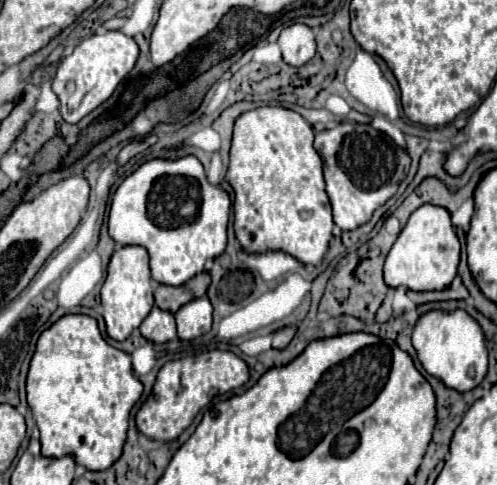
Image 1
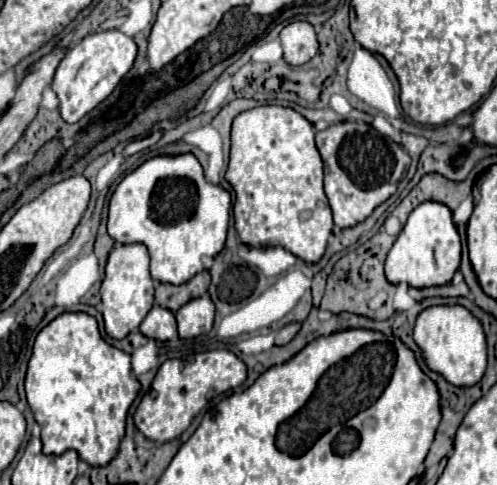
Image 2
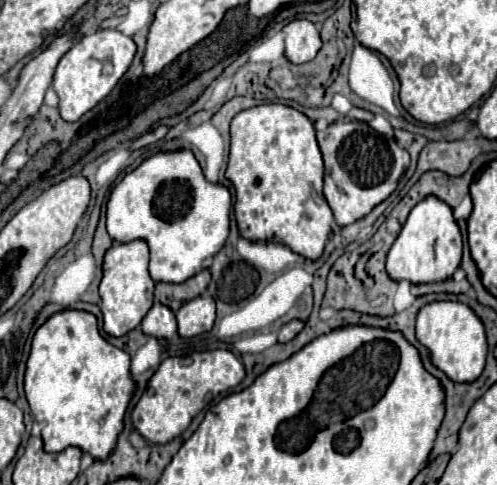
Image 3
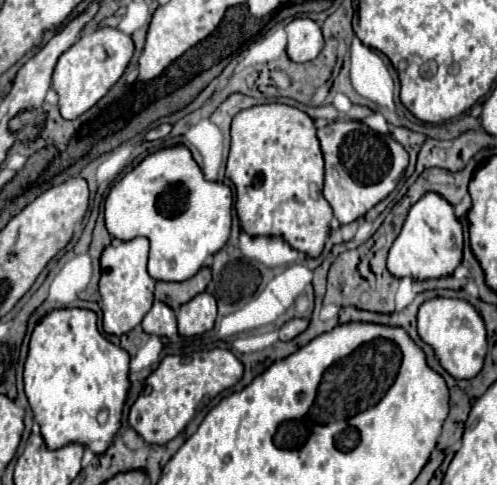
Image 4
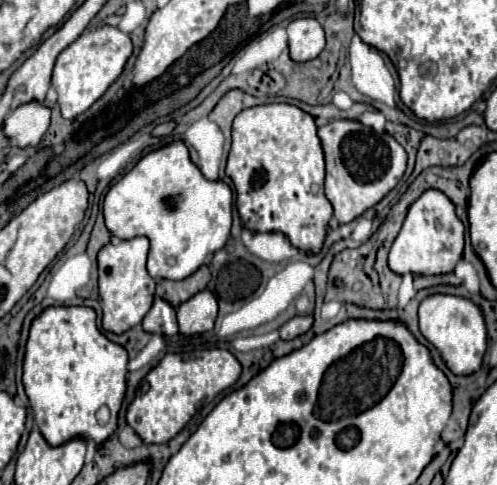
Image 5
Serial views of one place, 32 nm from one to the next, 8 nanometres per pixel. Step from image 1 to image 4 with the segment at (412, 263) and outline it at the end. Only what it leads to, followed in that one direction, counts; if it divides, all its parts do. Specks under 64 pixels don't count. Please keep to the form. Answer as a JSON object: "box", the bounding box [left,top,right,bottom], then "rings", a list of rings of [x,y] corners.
{"box":[388,192,464,280],"rings":[[[426,192],[410,208],[402,230],[390,248],[388,270],[396,278],[410,276],[418,280],[430,280],[448,276],[462,260],[462,248],[464,248],[464,234],[462,224],[454,214],[454,206],[438,192]]]}

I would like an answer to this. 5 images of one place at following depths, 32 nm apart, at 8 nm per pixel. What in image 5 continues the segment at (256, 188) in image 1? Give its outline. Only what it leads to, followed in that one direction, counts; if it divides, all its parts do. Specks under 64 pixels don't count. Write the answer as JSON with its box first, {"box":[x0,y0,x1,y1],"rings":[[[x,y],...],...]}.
{"box":[226,104,332,252],"rings":[[[264,104],[240,112],[232,126],[232,148],[226,174],[236,186],[236,208],[244,226],[256,232],[284,232],[300,250],[318,252],[322,248],[326,226],[332,216],[332,204],[324,196],[324,150],[318,138],[314,118],[292,104]]]}

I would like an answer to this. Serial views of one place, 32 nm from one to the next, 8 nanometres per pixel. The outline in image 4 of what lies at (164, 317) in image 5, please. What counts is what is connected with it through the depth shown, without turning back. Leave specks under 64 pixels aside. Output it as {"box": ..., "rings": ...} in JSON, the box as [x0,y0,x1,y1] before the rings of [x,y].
{"box":[142,300,178,336],"rings":[[[154,300],[154,306],[150,308],[150,312],[144,316],[142,320],[142,328],[146,334],[154,334],[154,336],[172,336],[178,332],[178,326],[176,326],[176,316],[174,316],[174,310],[160,302],[160,300]]]}

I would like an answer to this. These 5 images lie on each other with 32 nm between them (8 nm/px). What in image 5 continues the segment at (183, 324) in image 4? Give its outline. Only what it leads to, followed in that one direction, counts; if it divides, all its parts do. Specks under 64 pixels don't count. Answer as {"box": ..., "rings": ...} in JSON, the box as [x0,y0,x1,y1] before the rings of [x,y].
{"box":[176,290,218,336],"rings":[[[202,290],[194,294],[190,300],[182,302],[176,312],[178,312],[178,324],[180,324],[182,334],[186,336],[202,334],[214,328],[218,302],[210,290]]]}

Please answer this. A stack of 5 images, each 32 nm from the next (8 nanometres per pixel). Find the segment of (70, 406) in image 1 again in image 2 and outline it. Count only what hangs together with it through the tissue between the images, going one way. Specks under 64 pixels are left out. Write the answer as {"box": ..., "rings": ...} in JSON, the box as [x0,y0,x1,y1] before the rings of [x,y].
{"box":[26,312,140,466],"rings":[[[64,312],[38,332],[26,370],[26,398],[36,422],[42,428],[44,454],[62,454],[72,448],[92,466],[108,464],[108,460],[112,460],[118,452],[118,444],[126,428],[126,414],[138,390],[140,384],[130,372],[130,354],[110,346],[100,336],[94,316],[84,312]]]}

